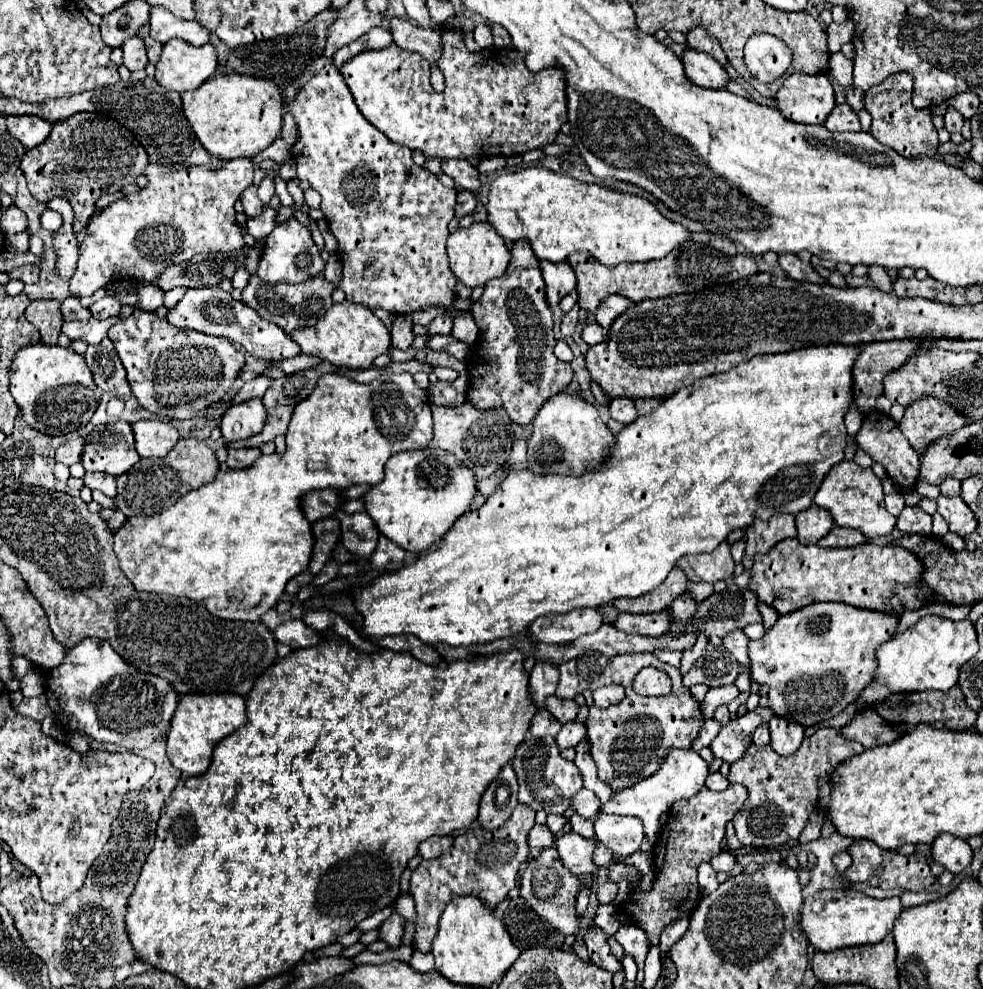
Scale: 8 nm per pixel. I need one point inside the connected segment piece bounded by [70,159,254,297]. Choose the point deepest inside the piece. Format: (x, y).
(181, 212)

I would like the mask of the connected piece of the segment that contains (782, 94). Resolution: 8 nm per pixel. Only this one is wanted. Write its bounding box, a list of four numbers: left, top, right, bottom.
[774,73,836,125]

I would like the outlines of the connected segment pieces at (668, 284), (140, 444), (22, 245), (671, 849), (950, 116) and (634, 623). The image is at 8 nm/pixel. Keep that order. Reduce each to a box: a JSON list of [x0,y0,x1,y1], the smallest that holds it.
[[568,241,758,311],[132,421,178,457],[6,231,30,253],[622,785,748,947],[944,107,964,133],[612,611,668,637]]

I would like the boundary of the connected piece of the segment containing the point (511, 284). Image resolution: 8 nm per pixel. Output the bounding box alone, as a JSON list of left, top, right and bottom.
[466,243,574,427]

